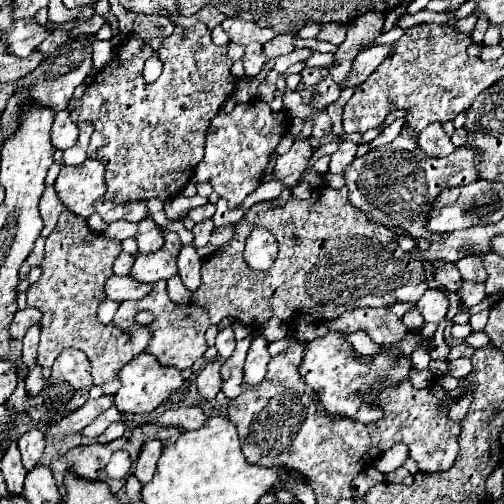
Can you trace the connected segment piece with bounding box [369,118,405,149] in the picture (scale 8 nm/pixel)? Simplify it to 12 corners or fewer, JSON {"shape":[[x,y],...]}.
{"shape":[[396,119],[369,143],[375,149],[393,141],[405,120]]}

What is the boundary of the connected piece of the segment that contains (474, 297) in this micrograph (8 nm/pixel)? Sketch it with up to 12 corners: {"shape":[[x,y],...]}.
{"shape":[[463,283],[461,301],[467,307],[481,303],[485,285]]}

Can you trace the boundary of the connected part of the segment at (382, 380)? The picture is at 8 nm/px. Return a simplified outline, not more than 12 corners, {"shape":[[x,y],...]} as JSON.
{"shape":[[329,331],[307,343],[301,375],[329,415],[363,423],[383,411],[365,399],[407,379],[427,341],[409,331],[363,357]]}

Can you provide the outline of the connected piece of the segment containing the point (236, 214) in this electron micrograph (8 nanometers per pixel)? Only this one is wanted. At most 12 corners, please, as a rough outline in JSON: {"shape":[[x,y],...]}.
{"shape":[[217,201],[213,215],[217,227],[233,225],[243,217],[245,207],[229,209],[227,201]]}

